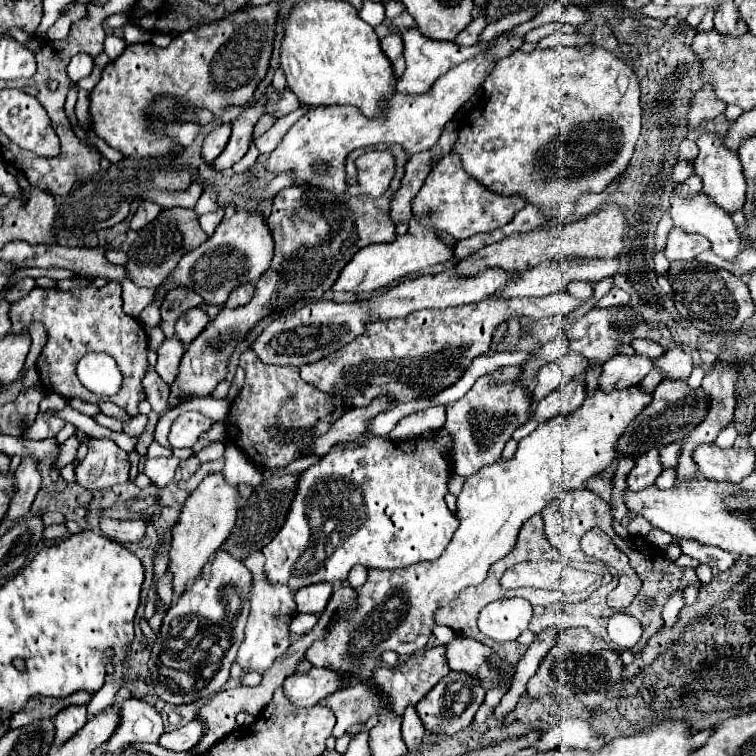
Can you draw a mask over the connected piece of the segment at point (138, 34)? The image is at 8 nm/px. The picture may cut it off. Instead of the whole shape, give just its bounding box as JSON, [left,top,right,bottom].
[125,25,151,45]

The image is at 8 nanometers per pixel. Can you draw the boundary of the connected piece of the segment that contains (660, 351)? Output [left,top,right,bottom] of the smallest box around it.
[633,339,667,361]

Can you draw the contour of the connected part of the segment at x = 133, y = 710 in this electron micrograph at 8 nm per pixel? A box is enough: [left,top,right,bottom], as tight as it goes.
[105,697,165,755]

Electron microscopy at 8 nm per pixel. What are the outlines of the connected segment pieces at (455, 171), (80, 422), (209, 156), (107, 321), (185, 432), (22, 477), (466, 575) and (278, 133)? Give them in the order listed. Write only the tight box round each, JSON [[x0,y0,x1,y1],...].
[[413,153,527,241],[57,407,117,439],[201,125,231,165],[9,283,149,417],[169,411,213,447],[5,459,41,521],[305,387,651,679],[257,107,307,157]]

